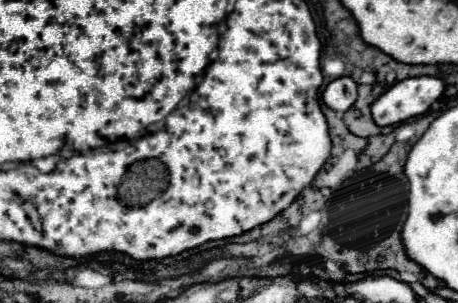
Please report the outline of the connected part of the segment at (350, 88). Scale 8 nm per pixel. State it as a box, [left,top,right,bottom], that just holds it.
[321,76,357,112]

